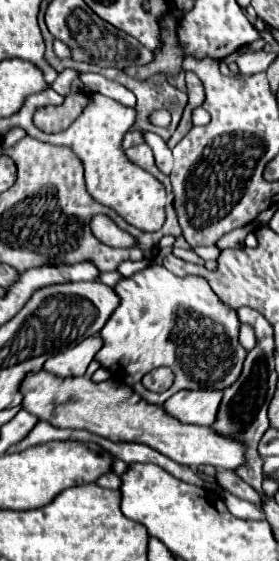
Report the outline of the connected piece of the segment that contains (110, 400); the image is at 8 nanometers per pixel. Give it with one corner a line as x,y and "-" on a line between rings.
48,371
28,373
22,379
24,409
36,415
40,421
48,421
54,427
86,429
94,435
122,443
144,443
162,455
182,465
214,465
216,469
236,469
244,463
244,445
216,435
210,427
184,425
170,417
160,405
150,405
128,385
118,385
114,379
94,383
88,377
58,377

